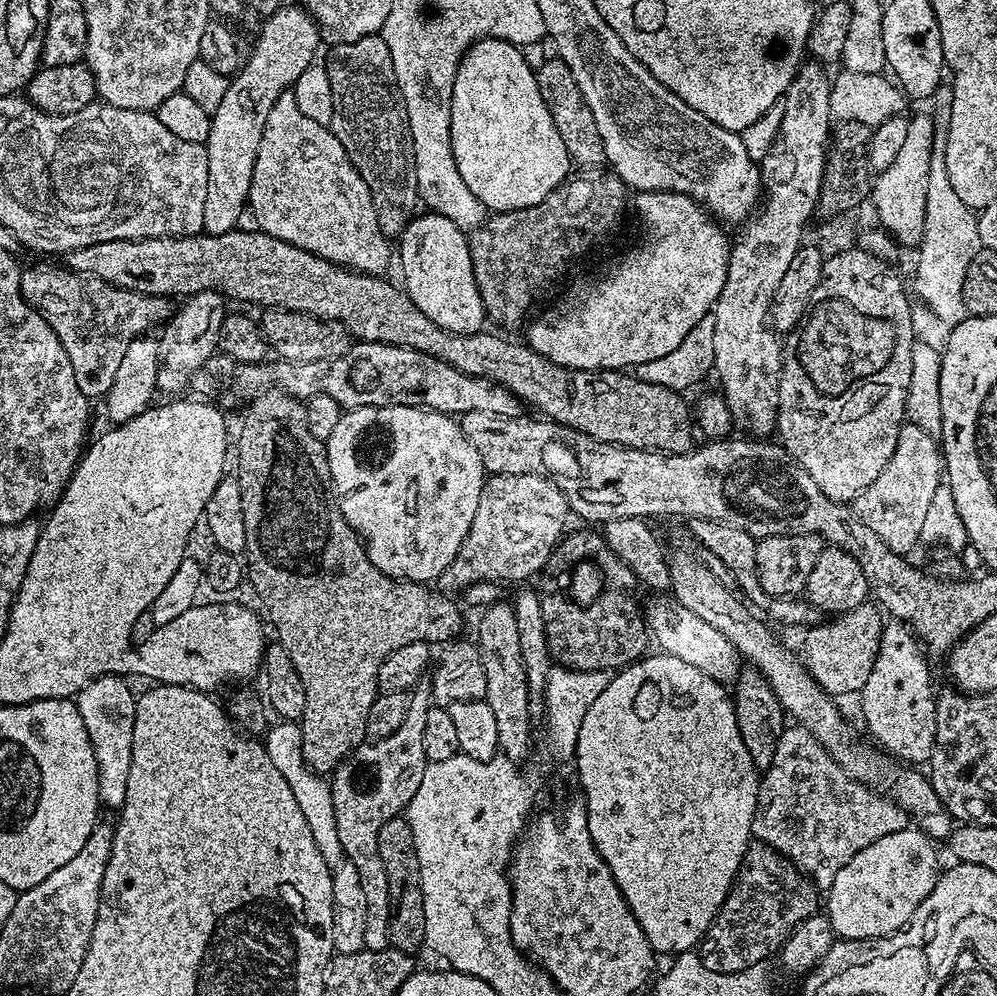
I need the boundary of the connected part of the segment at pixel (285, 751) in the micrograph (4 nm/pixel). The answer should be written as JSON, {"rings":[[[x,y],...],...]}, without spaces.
{"rings":[[[280,720],[272,729],[267,729],[268,737],[263,737],[262,743],[266,754],[270,754],[270,762],[278,766],[282,778],[290,785],[302,815],[306,817],[306,826],[310,826],[310,834],[314,834],[314,846],[322,854],[322,858],[330,866],[337,864],[344,856],[342,842],[338,842],[338,822],[334,822],[334,802],[332,801],[331,783],[321,773],[313,772],[302,758],[302,734],[299,723],[291,720]]]}

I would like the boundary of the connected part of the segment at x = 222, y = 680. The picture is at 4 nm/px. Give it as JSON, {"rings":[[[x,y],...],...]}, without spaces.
{"rings":[[[203,602],[197,603],[190,610],[186,610],[186,614],[178,614],[178,618],[174,618],[174,622],[166,622],[165,624],[158,624],[145,640],[139,641],[135,645],[140,665],[135,675],[142,678],[145,676],[146,679],[152,680],[148,682],[155,682],[156,684],[181,684],[187,688],[197,688],[200,692],[206,692],[209,694],[215,693],[215,688],[220,688],[223,684],[228,683],[230,680],[248,680],[252,675],[259,673],[262,668],[262,661],[264,659],[264,650],[266,647],[266,639],[264,640],[264,628],[265,625],[262,623],[261,617],[251,612],[244,604],[203,604]]]}

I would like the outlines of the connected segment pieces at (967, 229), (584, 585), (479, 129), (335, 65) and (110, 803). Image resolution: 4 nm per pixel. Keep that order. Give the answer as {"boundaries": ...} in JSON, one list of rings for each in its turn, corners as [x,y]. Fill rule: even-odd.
{"boundaries":[[[[950,107],[931,109],[934,126],[934,142],[930,158],[930,174],[926,178],[926,212],[924,214],[924,236],[918,245],[918,266],[914,271],[912,284],[916,287],[916,296],[947,326],[961,324],[966,319],[962,302],[962,278],[966,278],[966,266],[976,257],[981,247],[978,234],[977,213],[954,194],[950,178],[946,174],[946,142],[948,141],[948,123]]],[[[599,531],[565,535],[552,549],[546,570],[539,573],[538,580],[538,599],[549,650],[565,668],[584,672],[619,670],[635,664],[649,651],[650,637],[644,612],[632,597],[632,591],[638,588],[636,575],[616,557],[614,550],[610,550]],[[588,560],[604,560],[604,576]],[[551,580],[576,580],[576,600],[584,600],[584,612],[580,612],[576,604],[568,604],[564,596],[556,596],[552,584],[547,584]]],[[[476,40],[461,57],[451,92],[451,152],[459,177],[495,213],[537,205],[572,172],[571,158],[538,90],[535,69],[521,52],[508,40]]],[[[383,38],[334,44],[325,50],[326,58],[323,57],[322,62],[333,94],[329,128],[371,190],[379,228],[384,236],[397,237],[415,217],[420,203],[412,135],[405,104],[394,85],[390,50]]],[[[123,675],[96,676],[85,688],[77,692],[74,703],[82,722],[86,722],[86,734],[90,734],[90,746],[94,746],[94,758],[98,762],[98,790],[105,809],[119,810],[126,798],[126,778],[130,778],[130,762],[134,754],[134,714],[137,697],[132,696]]]]}

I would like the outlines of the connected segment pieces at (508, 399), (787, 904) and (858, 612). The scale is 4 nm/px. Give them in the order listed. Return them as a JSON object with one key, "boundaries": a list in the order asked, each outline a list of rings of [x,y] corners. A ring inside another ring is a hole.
{"boundaries":[[[[364,341],[353,343],[341,357],[330,358],[320,362],[290,362],[273,359],[273,364],[243,364],[223,354],[212,355],[207,360],[197,363],[192,368],[190,388],[197,397],[207,398],[215,402],[221,409],[236,408],[240,403],[252,400],[273,384],[277,389],[295,396],[299,401],[309,400],[314,394],[327,394],[340,404],[341,409],[353,408],[385,408],[386,406],[410,406],[426,408],[430,412],[459,416],[470,410],[485,411],[490,414],[519,417],[522,401],[504,385],[490,377],[470,376],[454,368],[442,358],[432,357],[428,353],[419,352],[406,346],[383,344],[380,341]]],[[[753,843],[744,854],[732,889],[698,945],[700,960],[706,970],[718,970],[722,974],[765,963],[771,952],[779,953],[802,921],[817,915],[819,904],[821,907],[821,893],[804,873],[768,844]]],[[[865,602],[858,605],[854,610],[841,612],[825,619],[823,622],[811,625],[804,636],[804,656],[802,652],[802,663],[808,672],[816,679],[818,686],[833,698],[848,696],[859,693],[860,688],[870,675],[871,667],[874,666],[875,655],[878,654],[882,612],[875,603]]]]}

